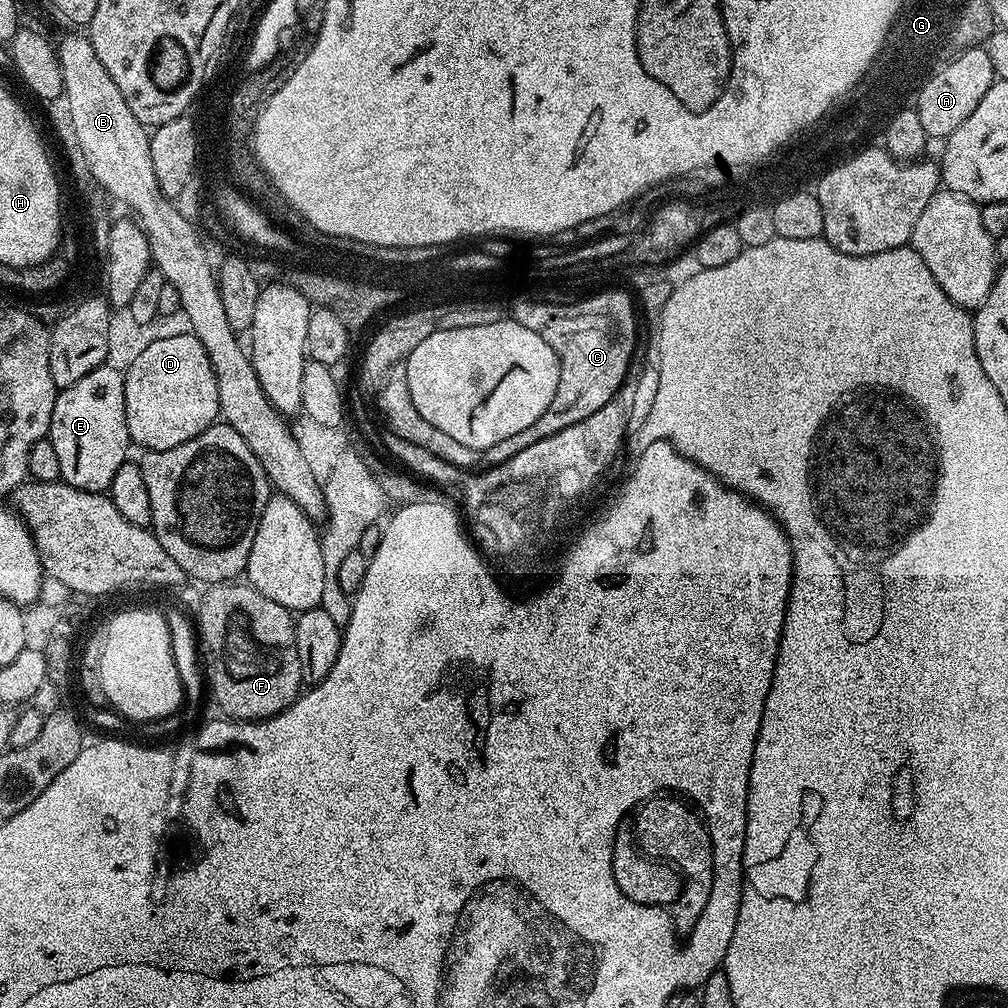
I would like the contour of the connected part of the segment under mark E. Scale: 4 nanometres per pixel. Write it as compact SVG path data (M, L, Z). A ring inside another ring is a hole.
M105 362L90 370L86 378L59 389L47 439L52 441L54 454L58 454L63 483L83 492L107 493L120 467L130 460L124 372Z

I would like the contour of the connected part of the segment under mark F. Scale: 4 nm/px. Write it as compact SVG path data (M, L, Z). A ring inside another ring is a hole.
M247 582L213 584L207 589L200 604L198 636L208 647L206 656L206 684L225 717L233 720L265 720L286 710L302 691L302 666L298 666L296 621L287 608L270 602L266 594Z

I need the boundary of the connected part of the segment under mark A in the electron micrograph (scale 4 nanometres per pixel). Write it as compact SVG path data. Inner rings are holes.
M975 46L965 48L953 55L936 73L927 77L928 81L919 85L915 93L914 107L918 118L922 118L922 130L930 138L946 138L974 114L974 106L986 98L986 90L994 83L994 73L990 66L990 54L987 47ZM925 82L925 84L924 84ZM924 84L924 85L923 85ZM920 90L920 93L918 93Z

